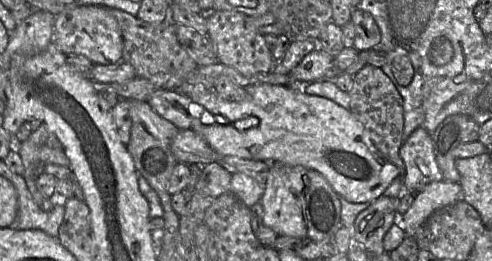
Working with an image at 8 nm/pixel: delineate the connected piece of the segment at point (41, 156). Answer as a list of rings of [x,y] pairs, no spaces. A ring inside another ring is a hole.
[[[46,124],[32,132],[23,142],[17,144],[17,151],[24,166],[23,178],[28,190],[37,206],[43,211],[52,209],[56,203],[56,195],[47,197],[36,185],[36,170],[40,163],[51,163],[69,167],[69,160],[64,148],[56,135],[52,133]]]

